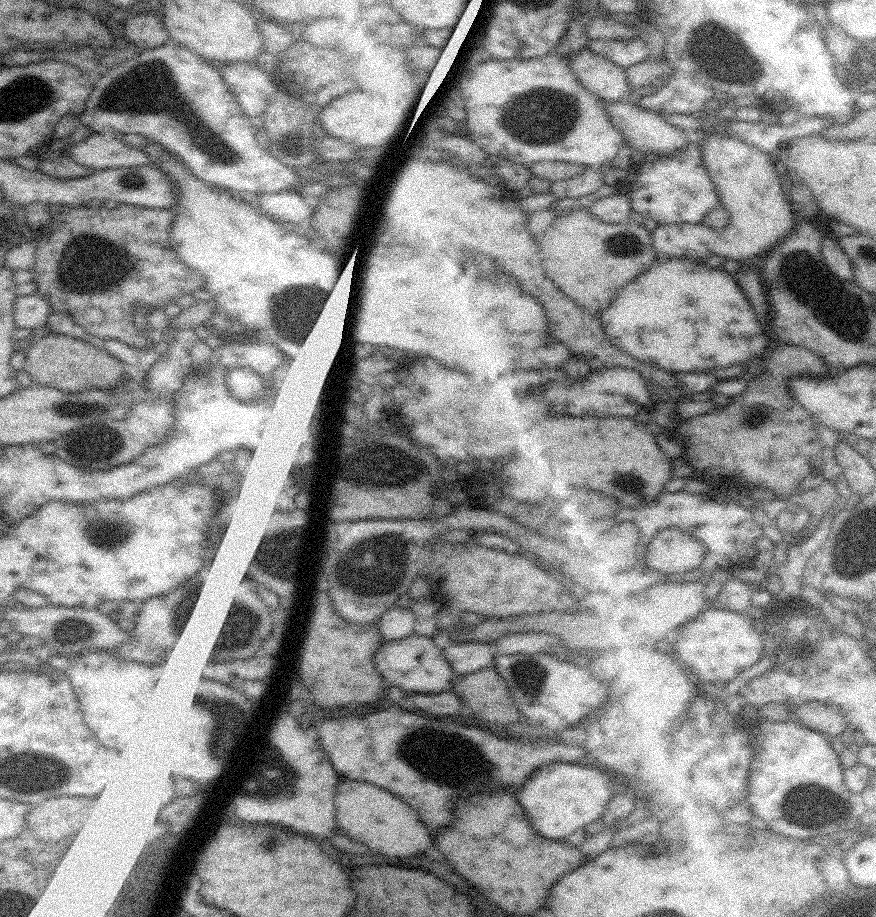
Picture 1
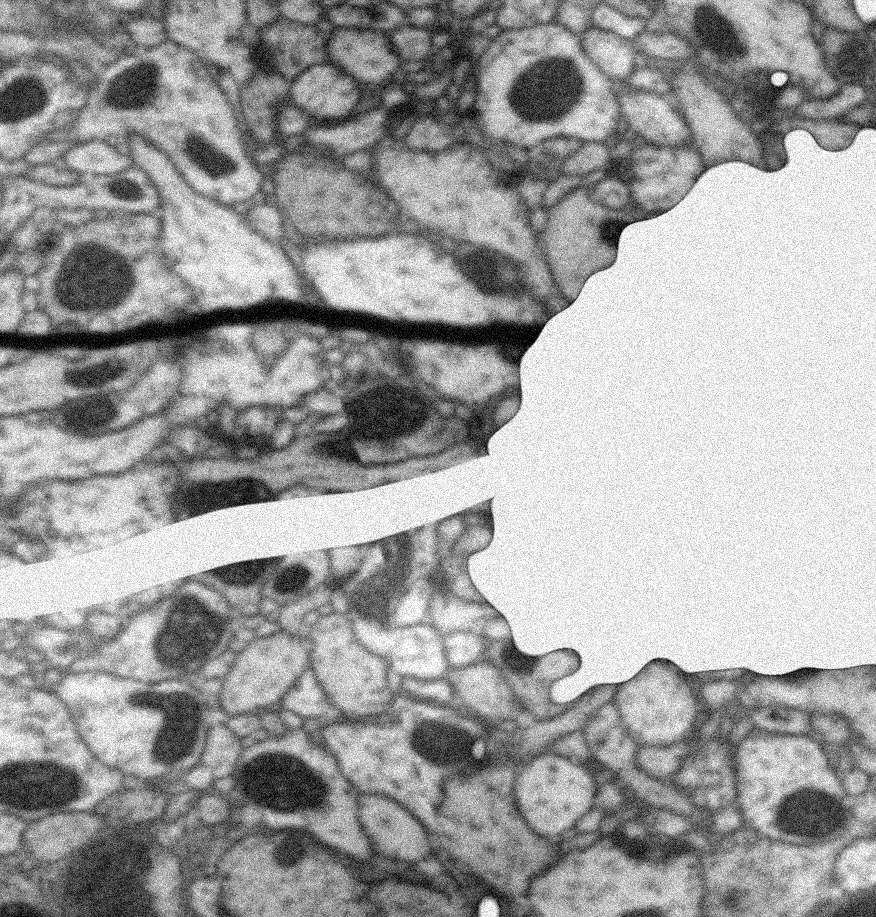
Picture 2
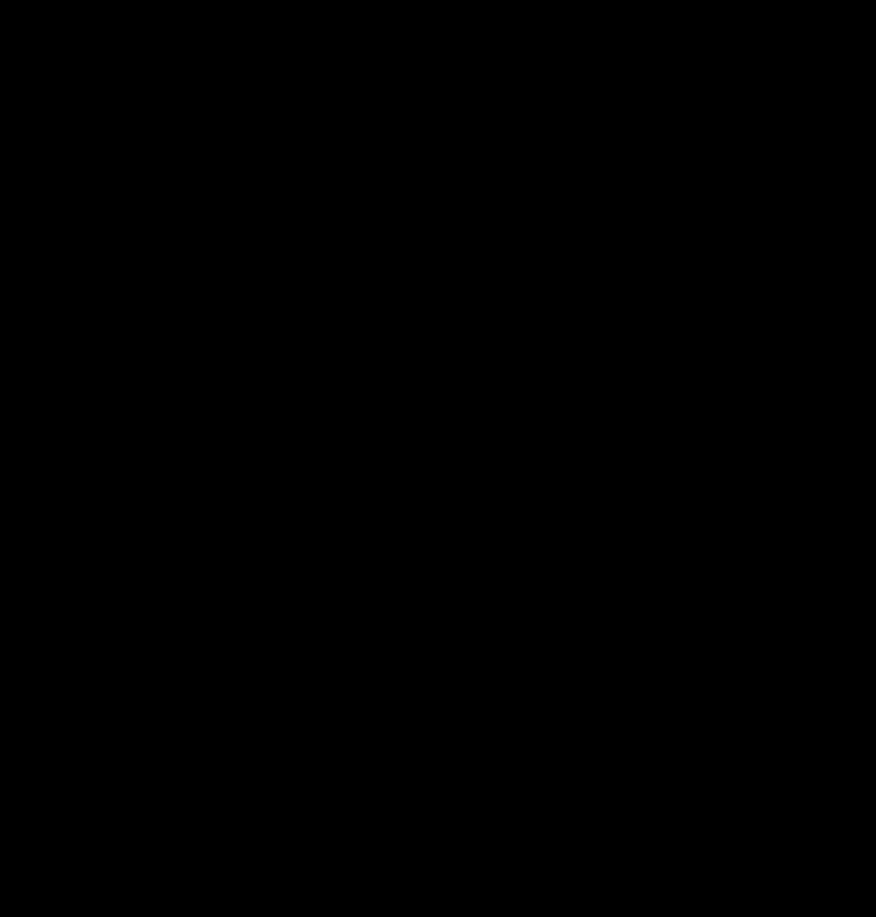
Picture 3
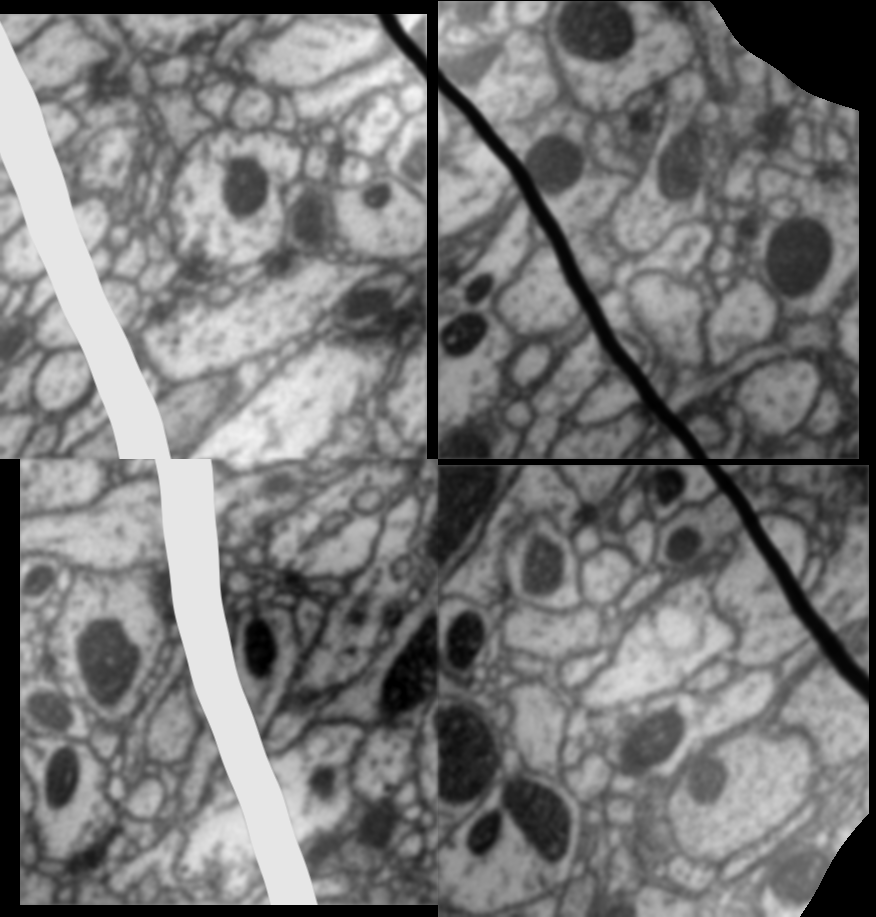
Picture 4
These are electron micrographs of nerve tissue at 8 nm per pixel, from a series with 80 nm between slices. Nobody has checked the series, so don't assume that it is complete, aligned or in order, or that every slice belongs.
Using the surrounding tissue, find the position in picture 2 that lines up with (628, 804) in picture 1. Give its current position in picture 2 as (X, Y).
(619, 798)

